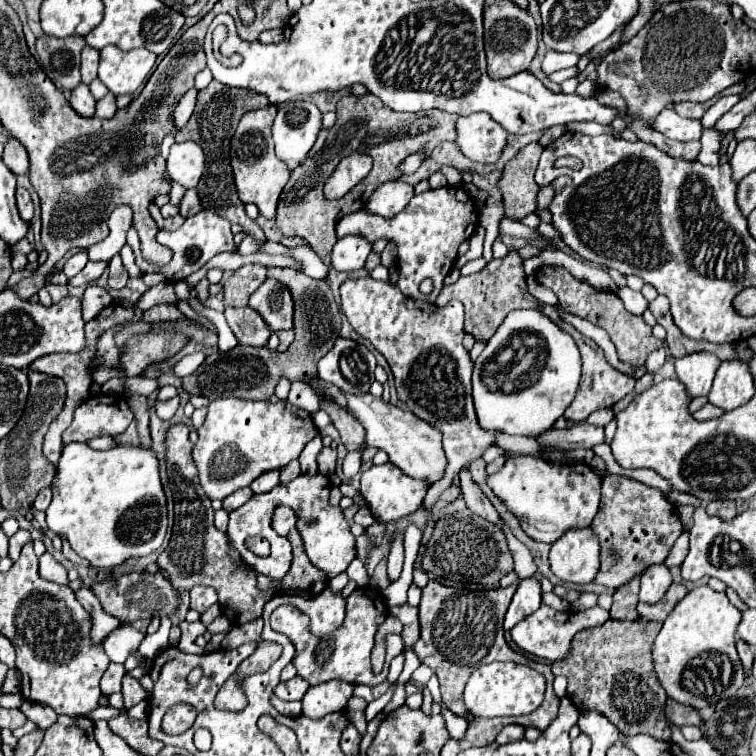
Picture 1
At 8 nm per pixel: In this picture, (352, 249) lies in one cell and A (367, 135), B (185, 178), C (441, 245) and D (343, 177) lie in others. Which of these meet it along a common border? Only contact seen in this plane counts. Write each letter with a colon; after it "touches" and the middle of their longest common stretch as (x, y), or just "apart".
A: touches (331, 253)
B: apart
C: touches (358, 237)
D: apart

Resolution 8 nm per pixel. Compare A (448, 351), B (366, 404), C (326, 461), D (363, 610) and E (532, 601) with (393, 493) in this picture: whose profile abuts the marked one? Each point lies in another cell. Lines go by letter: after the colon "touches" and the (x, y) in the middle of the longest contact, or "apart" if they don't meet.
A: touches (425, 495)
B: touches (408, 474)
C: apart
D: apart
E: apart

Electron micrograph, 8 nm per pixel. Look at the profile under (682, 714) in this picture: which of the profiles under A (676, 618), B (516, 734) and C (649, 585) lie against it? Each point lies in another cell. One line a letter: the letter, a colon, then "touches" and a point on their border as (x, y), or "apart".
A: touches (683, 703)
B: apart
C: apart

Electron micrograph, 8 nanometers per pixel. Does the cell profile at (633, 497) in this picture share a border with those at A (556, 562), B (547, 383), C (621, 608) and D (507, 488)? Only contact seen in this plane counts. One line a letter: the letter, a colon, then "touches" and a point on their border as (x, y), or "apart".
A: touches (599, 551)
B: apart
C: touches (626, 582)
D: touches (599, 503)

